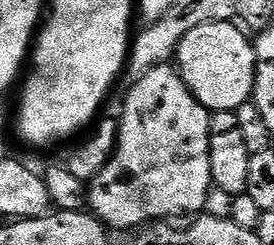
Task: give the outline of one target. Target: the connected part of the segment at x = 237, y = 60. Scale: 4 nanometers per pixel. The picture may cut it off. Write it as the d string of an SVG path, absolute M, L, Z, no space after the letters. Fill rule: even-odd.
M212 21L191 27L179 43L175 68L197 102L210 114L232 114L250 104L257 74L257 50L254 42L245 38L244 32L246 30L233 21Z

